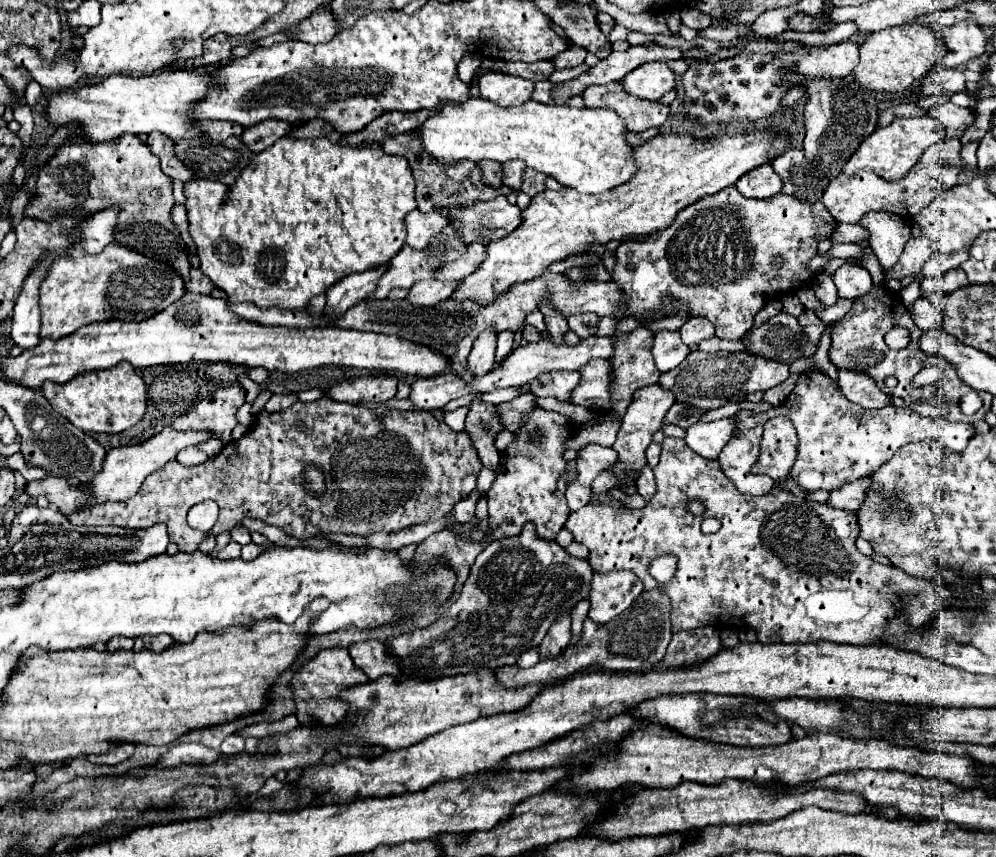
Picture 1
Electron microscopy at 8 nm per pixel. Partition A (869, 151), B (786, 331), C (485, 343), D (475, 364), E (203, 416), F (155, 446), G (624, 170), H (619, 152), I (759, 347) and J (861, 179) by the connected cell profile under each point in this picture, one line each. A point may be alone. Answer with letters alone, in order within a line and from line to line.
A
B I
C D
E
F
G H
J

